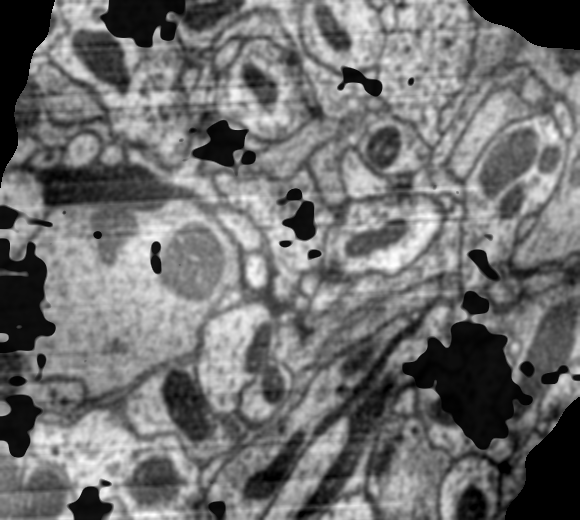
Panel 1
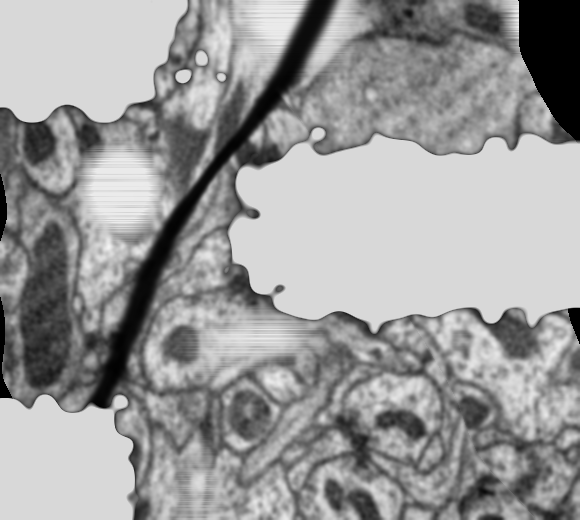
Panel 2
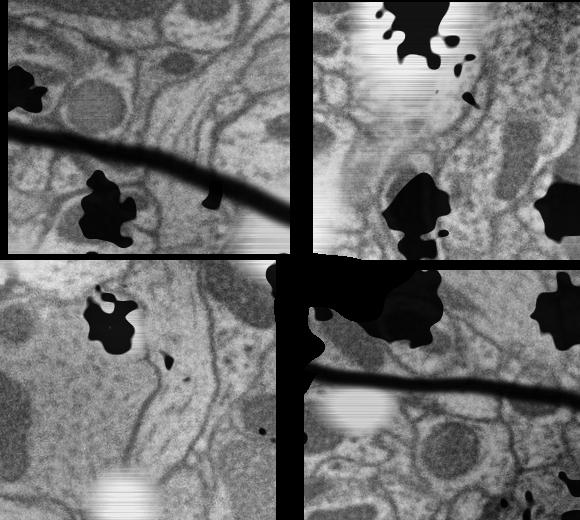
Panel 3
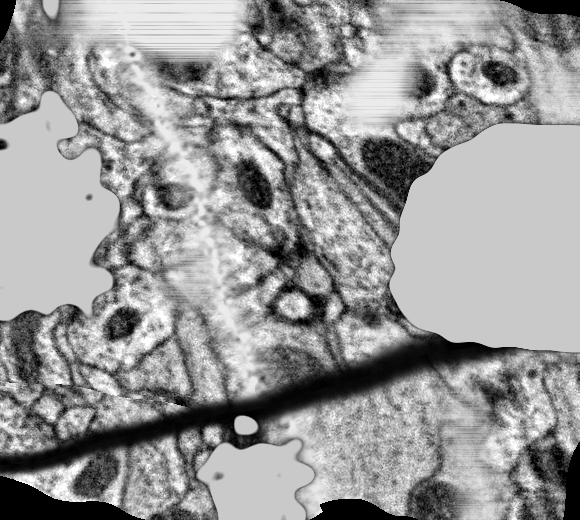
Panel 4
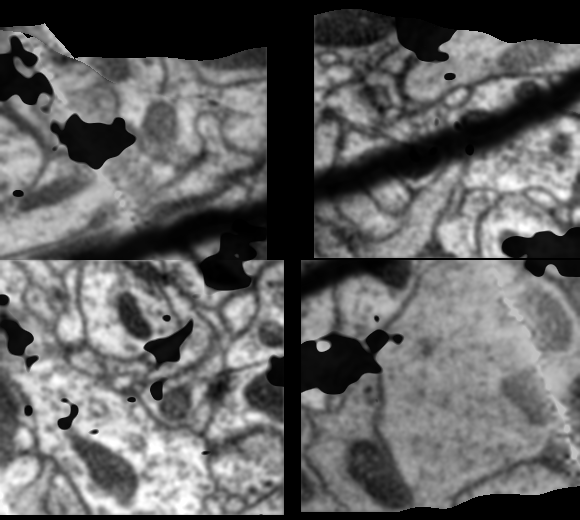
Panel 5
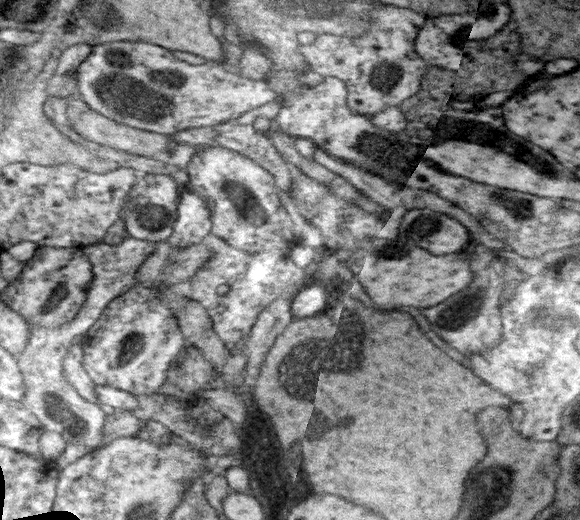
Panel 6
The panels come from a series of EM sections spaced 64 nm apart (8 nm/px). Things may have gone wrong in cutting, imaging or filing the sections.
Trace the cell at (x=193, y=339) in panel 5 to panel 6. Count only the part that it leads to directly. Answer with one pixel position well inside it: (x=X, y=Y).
(x=73, y=370)

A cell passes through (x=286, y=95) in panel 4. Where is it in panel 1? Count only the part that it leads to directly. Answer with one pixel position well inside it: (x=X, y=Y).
(x=442, y=257)

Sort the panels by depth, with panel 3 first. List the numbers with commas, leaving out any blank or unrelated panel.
3, 2, 5, 1, 6, 4

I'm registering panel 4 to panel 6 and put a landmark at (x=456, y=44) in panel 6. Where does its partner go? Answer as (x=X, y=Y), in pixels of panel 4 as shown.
(x=492, y=73)

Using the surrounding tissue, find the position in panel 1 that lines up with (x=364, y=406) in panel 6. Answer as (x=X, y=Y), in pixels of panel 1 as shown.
(x=115, y=281)

